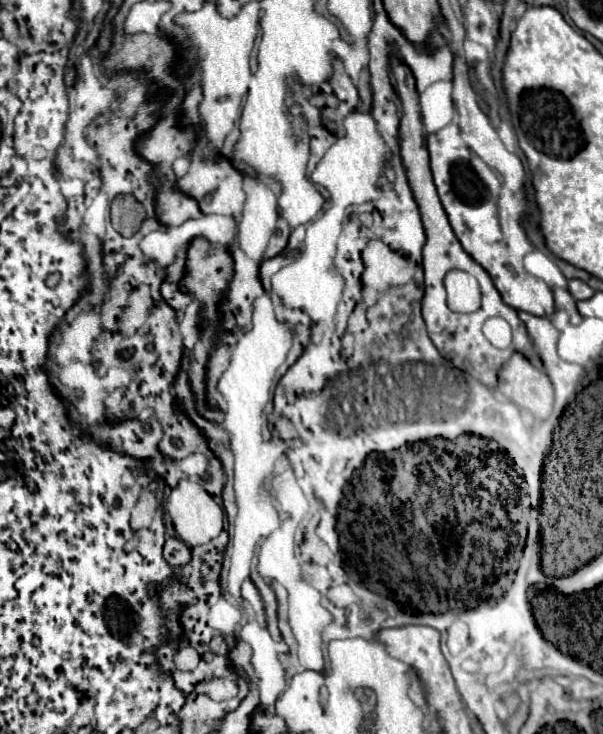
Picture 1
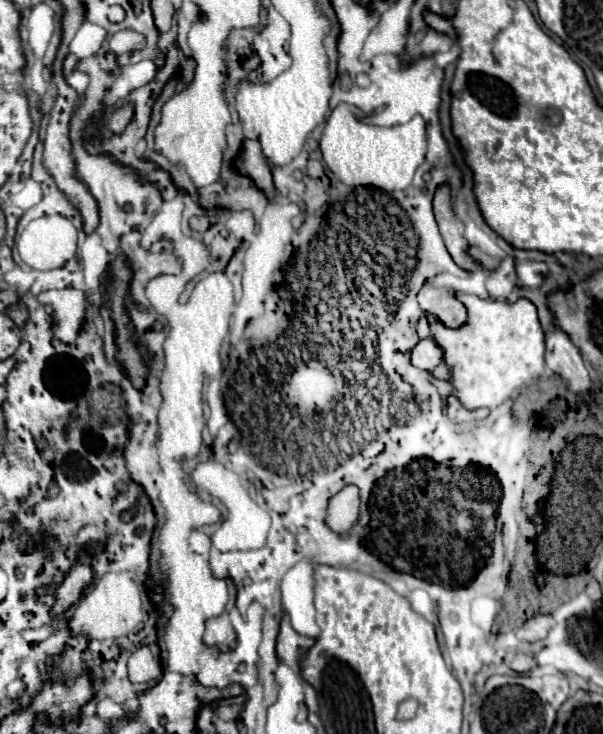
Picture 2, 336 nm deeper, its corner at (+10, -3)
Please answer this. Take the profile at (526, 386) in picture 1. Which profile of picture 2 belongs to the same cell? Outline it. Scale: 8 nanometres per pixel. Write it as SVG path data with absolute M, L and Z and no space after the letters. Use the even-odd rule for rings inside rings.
M456 294L456 298L466 306L466 324L462 328L446 328L436 316L426 316L430 320L430 336L444 352L442 362L450 370L450 384L462 406L468 410L496 408L544 372L544 330L536 306L528 298L518 298L516 302L478 300L472 294Z

